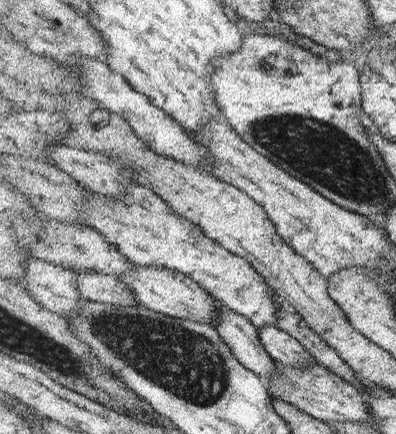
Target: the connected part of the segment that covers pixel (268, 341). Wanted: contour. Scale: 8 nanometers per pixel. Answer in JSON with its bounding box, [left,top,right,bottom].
[258,326,314,366]

